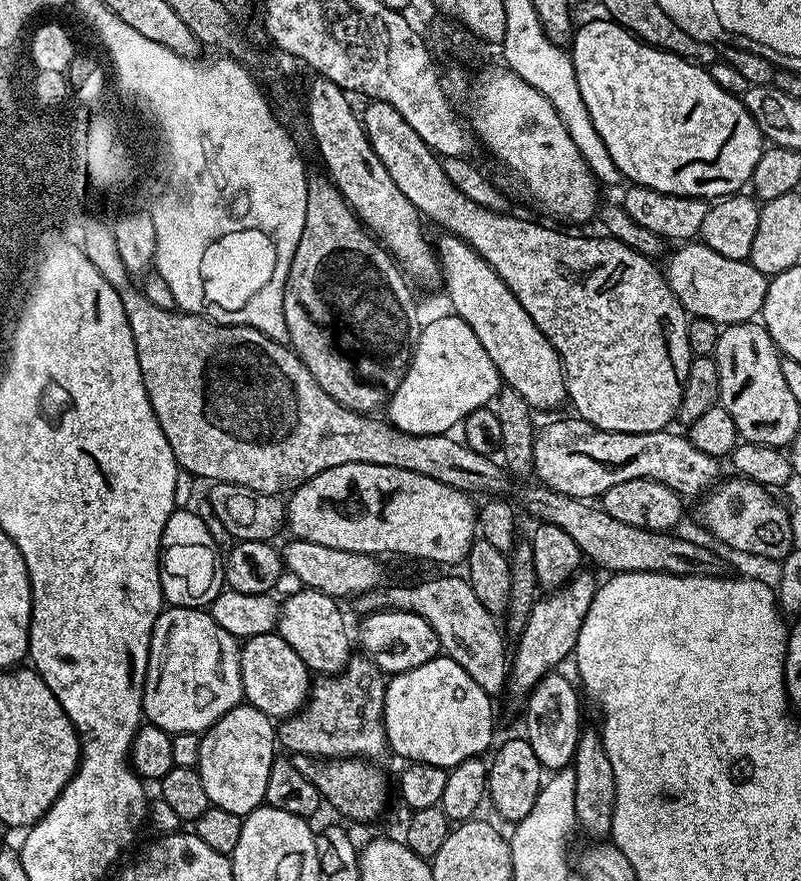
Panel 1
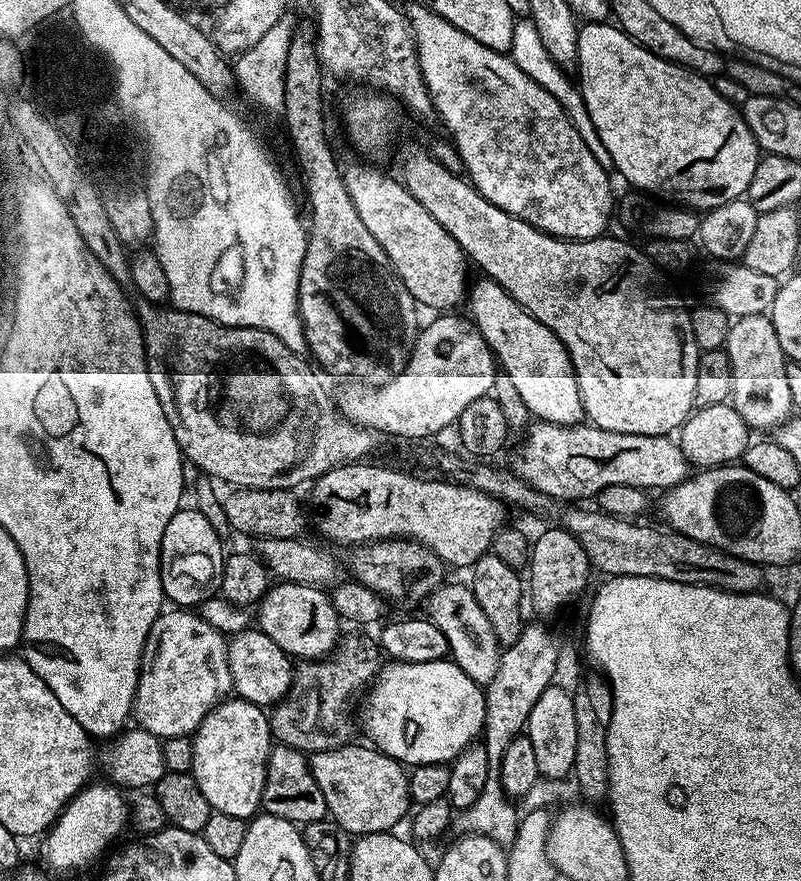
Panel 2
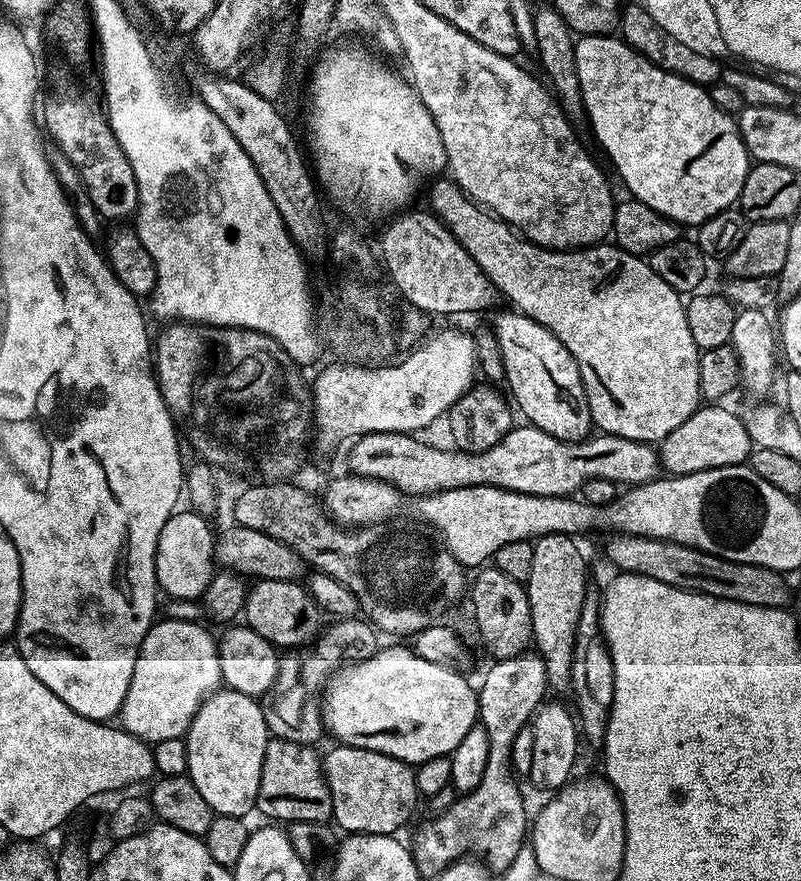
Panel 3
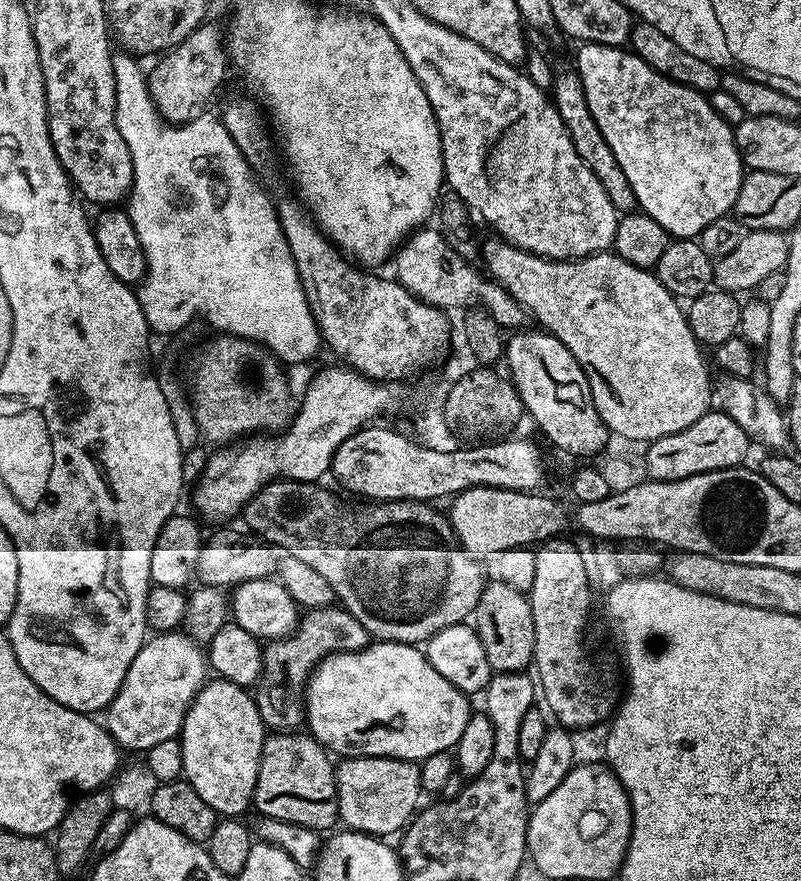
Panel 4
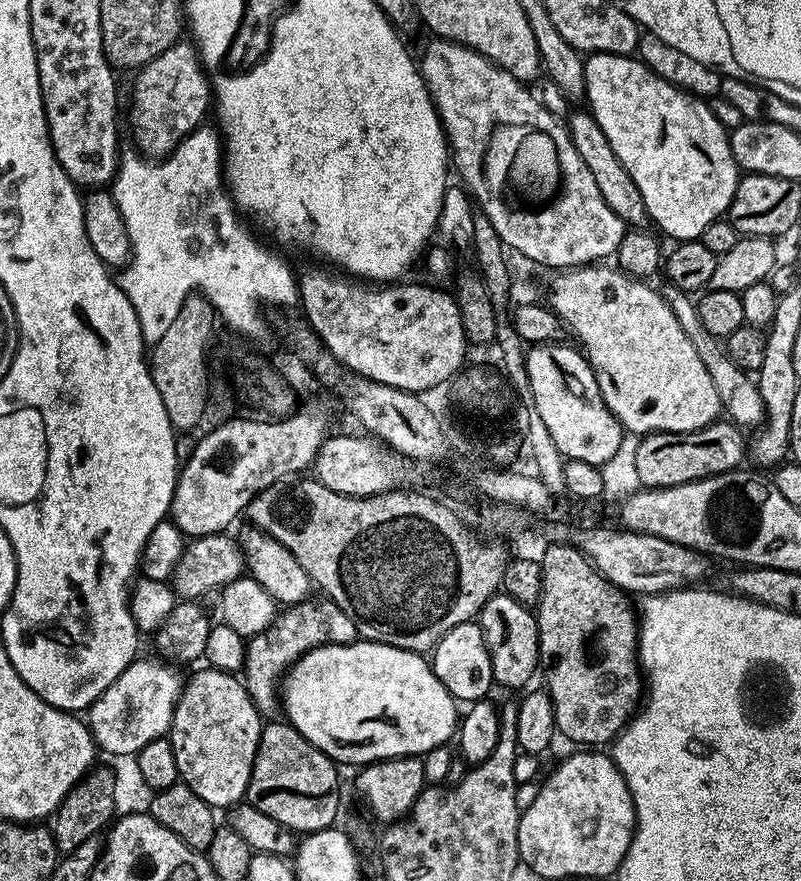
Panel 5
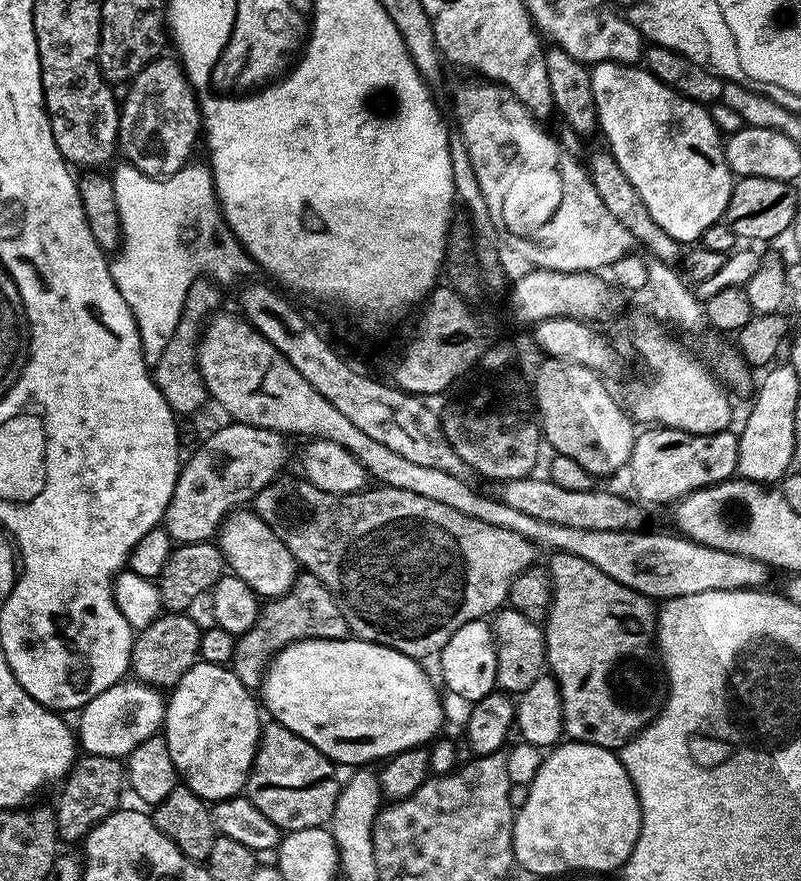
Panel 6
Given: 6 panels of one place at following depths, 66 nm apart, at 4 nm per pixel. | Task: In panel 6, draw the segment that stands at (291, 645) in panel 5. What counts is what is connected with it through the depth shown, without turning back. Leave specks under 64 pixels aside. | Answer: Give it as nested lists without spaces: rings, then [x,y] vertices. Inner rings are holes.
[[[311,574],[297,575],[292,581],[291,588],[282,593],[280,596],[273,596],[267,601],[268,604],[259,609],[256,614],[256,620],[250,625],[245,632],[236,637],[236,644],[232,647],[232,658],[230,667],[235,672],[243,684],[249,690],[259,689],[262,683],[262,677],[266,671],[266,667],[272,657],[280,649],[287,644],[292,644],[295,640],[342,640],[349,635],[348,623],[344,621],[344,615],[339,606],[336,605],[336,599],[332,598],[330,590],[326,590],[326,586],[316,576]]]

